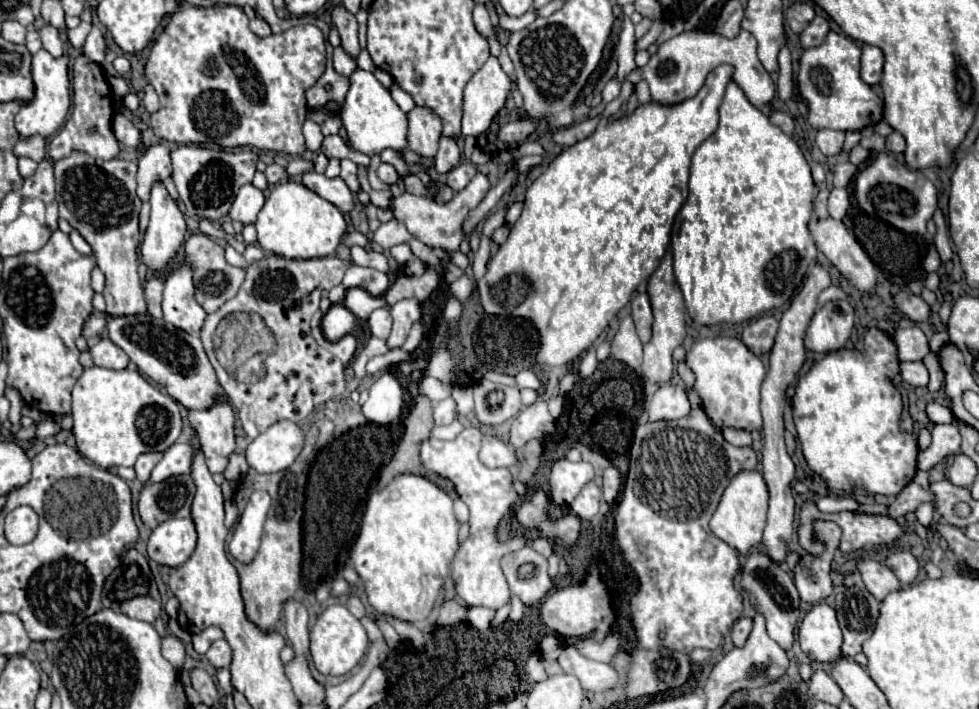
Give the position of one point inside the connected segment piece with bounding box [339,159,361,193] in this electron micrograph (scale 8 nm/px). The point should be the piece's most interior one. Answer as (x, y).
(348, 169)

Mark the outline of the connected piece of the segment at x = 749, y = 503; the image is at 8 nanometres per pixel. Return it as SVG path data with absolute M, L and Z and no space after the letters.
M741 471L731 479L721 503L711 519L711 531L727 545L735 547L741 555L747 555L753 547L759 547L765 527L765 483L759 471Z

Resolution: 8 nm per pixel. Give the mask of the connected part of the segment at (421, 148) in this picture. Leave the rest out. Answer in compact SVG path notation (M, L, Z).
M415 107L407 113L409 119L409 149L421 157L435 157L441 137L441 121L427 107Z

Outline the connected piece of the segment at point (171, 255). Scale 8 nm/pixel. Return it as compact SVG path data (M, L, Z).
M157 181L151 187L151 221L149 227L143 235L143 243L141 243L141 259L143 263L151 269L151 271L165 271L167 267L171 267L177 251L181 249L183 241L185 241L185 233L187 233L187 225L183 219L183 213L177 209L175 201L171 199L171 195L167 193L165 185L161 181Z

